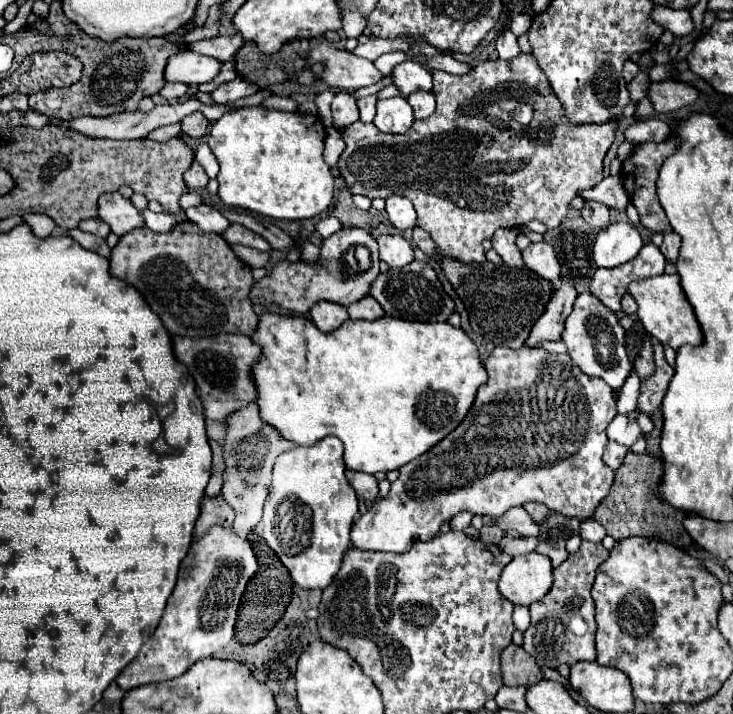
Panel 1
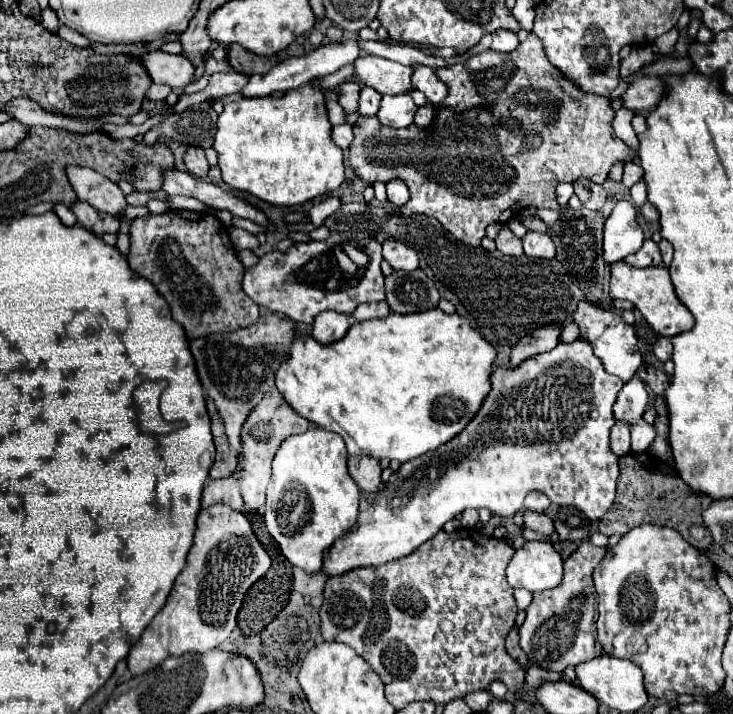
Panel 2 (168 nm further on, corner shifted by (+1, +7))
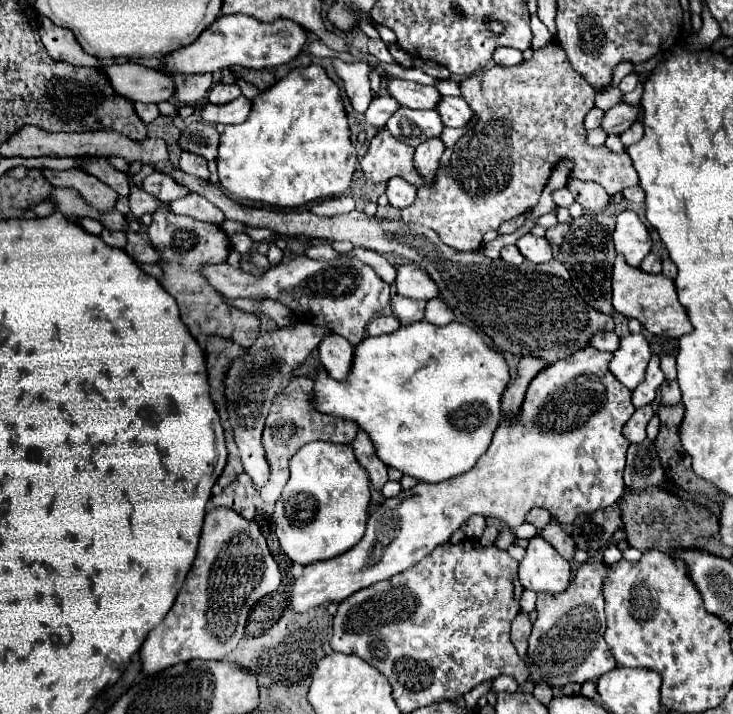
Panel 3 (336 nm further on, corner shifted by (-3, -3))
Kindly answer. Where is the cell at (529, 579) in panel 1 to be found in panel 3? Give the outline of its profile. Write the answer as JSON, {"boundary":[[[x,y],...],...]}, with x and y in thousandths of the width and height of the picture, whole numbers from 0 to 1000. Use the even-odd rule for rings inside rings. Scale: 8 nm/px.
{"boundary":[[[724,754],[716,782],[708,787],[708,815],[727,829],[765,832],[776,821],[779,790],[741,754]]]}

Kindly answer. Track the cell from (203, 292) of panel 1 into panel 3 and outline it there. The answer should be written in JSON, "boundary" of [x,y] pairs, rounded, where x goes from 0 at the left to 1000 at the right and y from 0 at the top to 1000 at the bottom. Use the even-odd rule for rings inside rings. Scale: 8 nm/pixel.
{"boundary":[[[228,286],[209,300],[209,311],[201,319],[201,331],[211,353],[217,356],[214,373],[222,378],[217,398],[241,417],[241,429],[247,437],[250,454],[258,459],[261,471],[277,476],[282,471],[302,471],[315,473],[332,487],[340,487],[353,468],[353,443],[332,437],[321,429],[312,429],[277,387],[277,375],[282,370],[304,370],[315,353],[312,331],[293,314],[271,311],[255,303],[239,303],[228,294]]]}

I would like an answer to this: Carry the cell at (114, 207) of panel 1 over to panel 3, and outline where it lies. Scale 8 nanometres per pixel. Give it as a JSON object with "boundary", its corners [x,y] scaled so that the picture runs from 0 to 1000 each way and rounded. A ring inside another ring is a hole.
{"boundary":[[[97,235],[97,238],[61,238],[59,241],[61,249],[72,258],[72,261],[80,261],[80,263],[102,263],[111,277],[130,294],[135,297],[149,297],[157,291],[160,286],[160,277],[162,272],[141,258],[135,249],[119,244],[119,241],[111,241],[105,235]]]}

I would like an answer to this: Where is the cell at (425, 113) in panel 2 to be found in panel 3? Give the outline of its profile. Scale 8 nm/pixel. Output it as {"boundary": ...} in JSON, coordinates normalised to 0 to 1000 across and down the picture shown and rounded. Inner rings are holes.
{"boundary":[[[593,190],[569,204],[569,210],[566,210],[566,232],[569,232],[569,238],[574,238],[574,246],[580,252],[591,249],[591,244],[593,244],[593,238],[599,232],[599,221],[602,221],[604,210],[607,210],[604,196],[593,193]]]}

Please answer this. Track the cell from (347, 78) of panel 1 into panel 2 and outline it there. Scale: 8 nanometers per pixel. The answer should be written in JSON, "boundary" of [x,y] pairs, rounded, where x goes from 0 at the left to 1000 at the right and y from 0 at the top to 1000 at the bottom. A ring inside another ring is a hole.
{"boundary":[[[517,78],[487,81],[484,92],[487,92],[487,109],[492,109],[492,115],[512,123],[523,134],[558,132],[566,126],[561,118],[561,104],[563,104],[561,92],[550,92],[544,87],[533,87]]]}

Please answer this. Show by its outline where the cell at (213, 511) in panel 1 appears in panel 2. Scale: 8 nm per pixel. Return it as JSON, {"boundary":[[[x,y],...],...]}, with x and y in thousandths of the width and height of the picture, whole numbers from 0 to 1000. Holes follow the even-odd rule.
{"boundary":[[[321,667],[302,669],[302,672],[288,672],[288,675],[280,678],[277,697],[274,697],[274,711],[285,711],[285,706],[296,706],[296,703],[304,703],[304,706],[315,709],[318,714],[332,711],[332,700],[329,700],[329,689],[326,689]]]}

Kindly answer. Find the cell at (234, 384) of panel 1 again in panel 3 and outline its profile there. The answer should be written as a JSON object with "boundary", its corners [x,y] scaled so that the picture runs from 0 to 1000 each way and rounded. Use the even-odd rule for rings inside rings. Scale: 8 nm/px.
{"boundary":[[[402,451],[397,457],[383,457],[367,465],[356,465],[351,479],[342,487],[337,487],[332,499],[321,501],[307,524],[304,552],[310,560],[312,591],[321,605],[321,622],[329,633],[332,655],[342,667],[351,683],[356,683],[364,669],[364,647],[362,647],[362,633],[356,625],[356,605],[359,605],[359,594],[367,580],[370,563],[375,552],[386,543],[386,538],[397,532],[400,521],[416,507],[424,490],[432,487],[432,482],[438,479],[443,468],[446,468],[443,459],[432,459],[419,451]]]}

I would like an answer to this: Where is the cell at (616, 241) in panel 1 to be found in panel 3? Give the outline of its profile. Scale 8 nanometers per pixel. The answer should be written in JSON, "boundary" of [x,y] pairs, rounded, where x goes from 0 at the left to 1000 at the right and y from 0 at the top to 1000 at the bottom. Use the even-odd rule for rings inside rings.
{"boundary":[[[853,294],[842,303],[842,319],[836,325],[839,353],[850,356],[855,370],[869,375],[888,350],[888,333],[883,317],[874,311],[869,297]]]}

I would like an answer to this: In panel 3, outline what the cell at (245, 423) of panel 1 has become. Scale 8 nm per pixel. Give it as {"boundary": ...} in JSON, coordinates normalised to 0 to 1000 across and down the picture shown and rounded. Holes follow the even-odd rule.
{"boundary":[[[400,529],[394,543],[389,543],[386,549],[378,552],[378,557],[372,560],[370,577],[362,588],[362,602],[359,602],[359,627],[362,627],[362,644],[367,650],[367,672],[364,678],[353,686],[356,697],[364,706],[378,703],[386,681],[394,672],[394,641],[419,619],[427,616],[446,616],[446,619],[462,619],[462,622],[476,622],[482,619],[484,608],[487,608],[487,597],[482,597],[482,591],[471,591],[465,585],[449,585],[441,580],[432,580],[424,566],[424,546],[427,546],[427,532],[419,529]]]}

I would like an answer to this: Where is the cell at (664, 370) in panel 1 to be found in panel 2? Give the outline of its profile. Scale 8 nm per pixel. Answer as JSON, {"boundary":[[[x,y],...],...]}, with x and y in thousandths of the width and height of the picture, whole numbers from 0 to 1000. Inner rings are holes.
{"boundary":[[[899,473],[896,482],[894,482],[894,487],[891,487],[891,496],[894,496],[902,507],[913,504],[913,501],[915,501],[915,476],[913,476],[913,473]]]}

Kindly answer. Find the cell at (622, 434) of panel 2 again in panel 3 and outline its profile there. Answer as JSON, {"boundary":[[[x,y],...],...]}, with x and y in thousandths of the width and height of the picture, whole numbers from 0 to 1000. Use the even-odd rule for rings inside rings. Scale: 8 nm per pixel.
{"boundary":[[[880,569],[880,571],[872,571],[866,574],[866,580],[858,585],[858,591],[850,597],[850,608],[858,613],[861,622],[872,622],[874,616],[880,616],[880,599],[885,594],[891,583],[891,569]]]}

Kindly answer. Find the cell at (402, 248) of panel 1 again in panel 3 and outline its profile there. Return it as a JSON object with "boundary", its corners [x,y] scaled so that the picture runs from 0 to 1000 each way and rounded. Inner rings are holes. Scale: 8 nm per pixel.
{"boundary":[[[555,367],[542,373],[542,392],[539,392],[542,412],[555,415],[555,417],[580,417],[588,420],[599,412],[596,398],[574,378],[569,370]]]}

